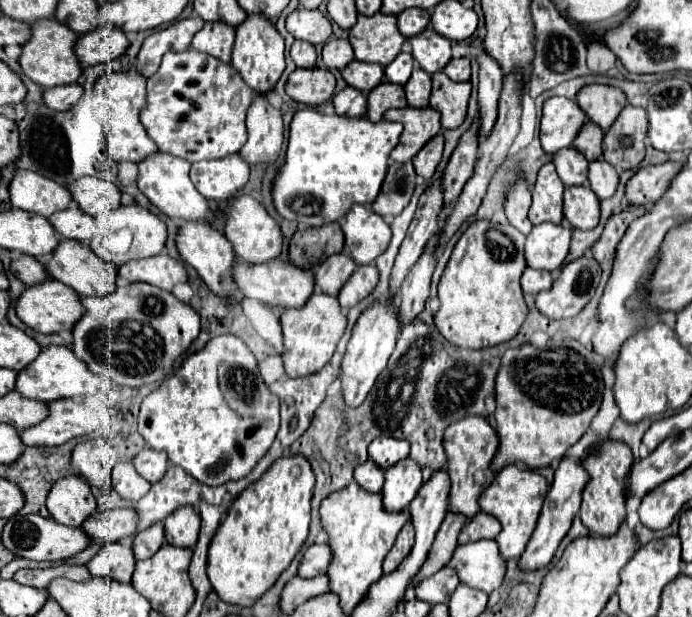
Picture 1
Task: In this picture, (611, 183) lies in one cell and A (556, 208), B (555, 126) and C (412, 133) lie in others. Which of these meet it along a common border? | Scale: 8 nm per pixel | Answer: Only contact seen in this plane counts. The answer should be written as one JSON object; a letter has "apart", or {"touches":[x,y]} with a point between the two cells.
{"A":"apart","B":"apart","C":"apart"}

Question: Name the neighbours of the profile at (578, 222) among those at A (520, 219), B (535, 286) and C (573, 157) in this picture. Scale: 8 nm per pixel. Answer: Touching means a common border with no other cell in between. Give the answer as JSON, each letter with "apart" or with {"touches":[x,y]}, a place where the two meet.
{"A":"apart","B":"apart","C":{"touches":[576,185]}}

